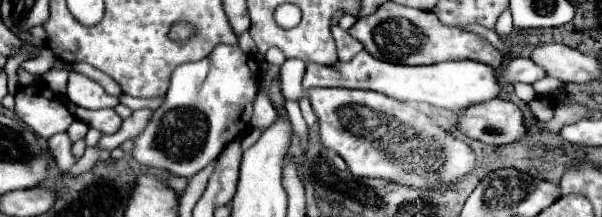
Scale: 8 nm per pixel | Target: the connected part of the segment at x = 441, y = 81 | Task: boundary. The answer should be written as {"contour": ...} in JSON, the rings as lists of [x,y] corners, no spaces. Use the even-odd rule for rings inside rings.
{"contour":[[[361,50],[353,60],[341,62],[337,60],[333,66],[323,64],[307,64],[307,72],[303,76],[303,88],[329,86],[329,88],[359,88],[359,90],[375,90],[395,100],[411,100],[411,102],[427,102],[445,110],[463,110],[465,106],[485,102],[489,98],[497,98],[501,94],[501,86],[497,84],[495,70],[487,64],[473,60],[459,62],[439,62],[433,66],[407,66],[393,64],[373,58],[369,52]]]}

